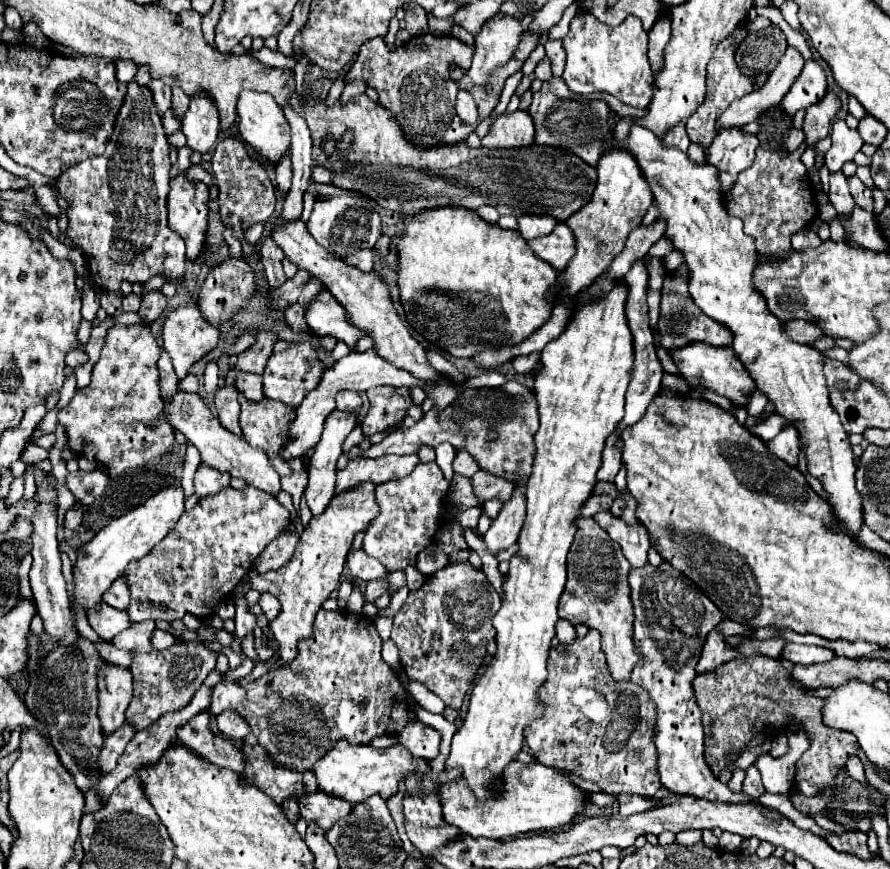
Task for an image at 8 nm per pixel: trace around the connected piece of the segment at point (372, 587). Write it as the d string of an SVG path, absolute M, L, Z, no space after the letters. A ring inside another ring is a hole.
M381 577L381 579L373 579L367 583L365 587L365 597L367 601L375 601L379 595L387 593L387 577Z

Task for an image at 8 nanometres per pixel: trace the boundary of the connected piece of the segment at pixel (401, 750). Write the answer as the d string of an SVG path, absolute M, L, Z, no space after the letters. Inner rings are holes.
M337 741L337 745L321 757L315 765L315 777L319 783L319 789L337 797L343 797L351 803L361 803L369 799L371 795L381 795L381 799L389 799L399 791L399 781L409 777L409 773L429 773L429 761L415 759L409 755L405 747L391 745L387 749L375 749L371 745L351 745L347 741Z

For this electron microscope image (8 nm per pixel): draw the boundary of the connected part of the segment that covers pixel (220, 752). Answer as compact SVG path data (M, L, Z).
M201 713L195 719L191 719L189 723L185 723L185 727L181 727L177 731L177 735L179 735L179 741L187 743L187 747L193 753L201 755L203 759L207 759L219 767L233 769L237 773L245 771L243 751L239 747L231 745L229 739L211 731L207 713Z

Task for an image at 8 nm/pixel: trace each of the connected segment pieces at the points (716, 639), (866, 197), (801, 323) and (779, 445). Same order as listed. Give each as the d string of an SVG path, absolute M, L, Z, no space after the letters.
M715 629L707 635L707 641L703 645L703 653L701 659L697 663L697 673L705 673L705 671L713 671L717 669L721 663L735 659L735 649L729 647L725 643L725 637L719 635Z
M851 175L847 181L849 181L851 195L853 195L855 203L859 207L863 207L865 211L873 211L873 195L871 195L871 189L865 183L861 183L861 179L857 175Z
M797 319L797 321L787 321L785 323L785 331L791 335L791 339L795 339L797 343L815 343L817 339L825 337L821 335L821 327L817 327L817 323L805 323L805 319Z
M783 427L781 433L767 443L767 447L785 463L797 465L797 455L799 455L799 439L797 439L797 429L795 427Z

